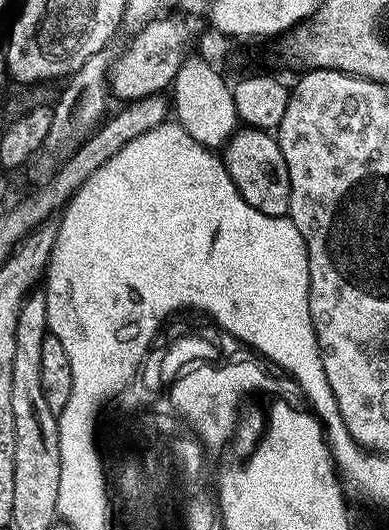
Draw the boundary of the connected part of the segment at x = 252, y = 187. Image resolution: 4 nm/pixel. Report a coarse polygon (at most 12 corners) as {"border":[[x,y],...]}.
{"border":[[240,127],[221,159],[241,198],[290,213],[289,166],[270,131]]}

